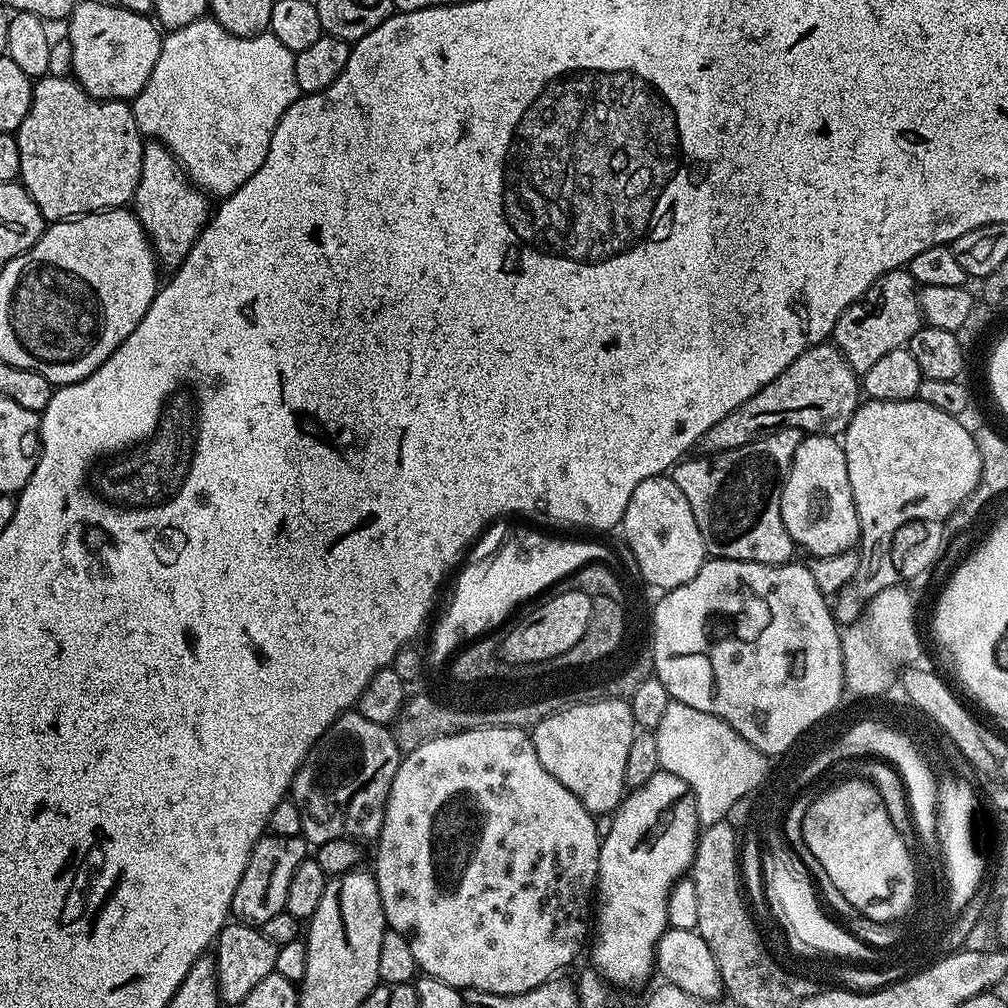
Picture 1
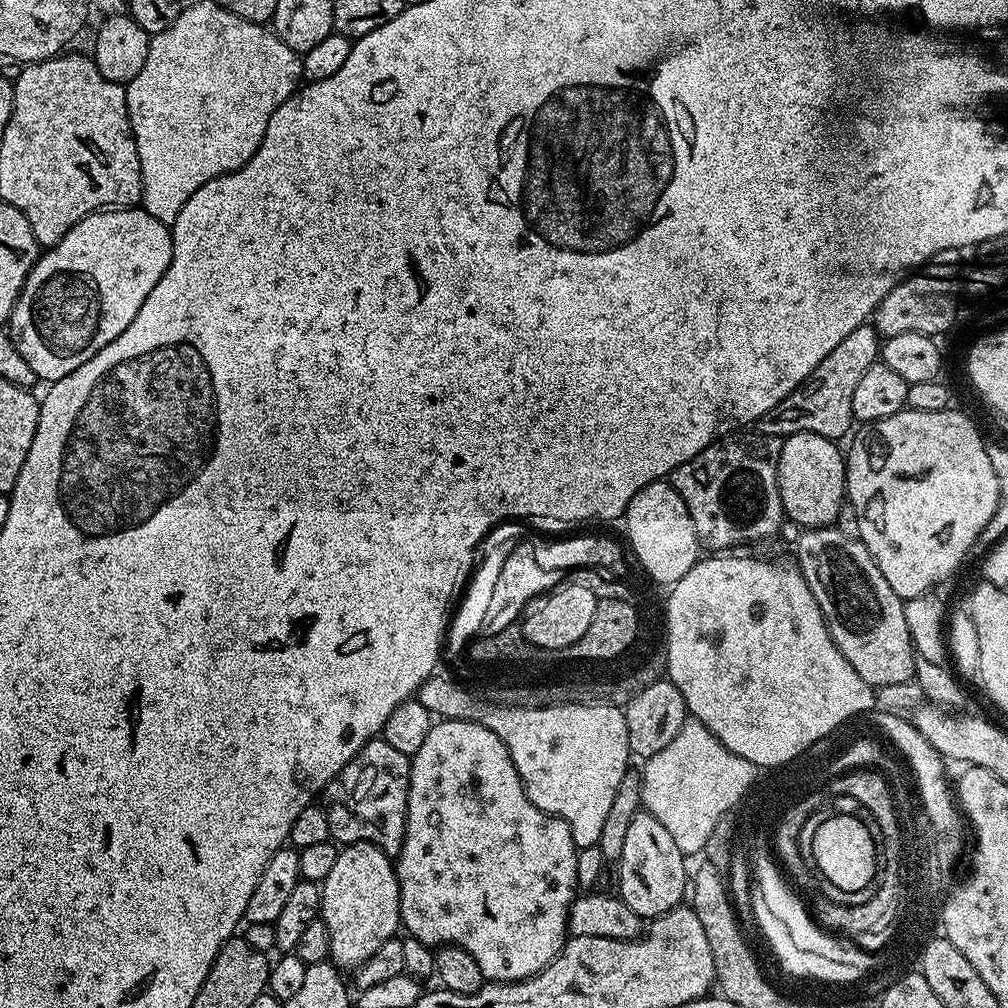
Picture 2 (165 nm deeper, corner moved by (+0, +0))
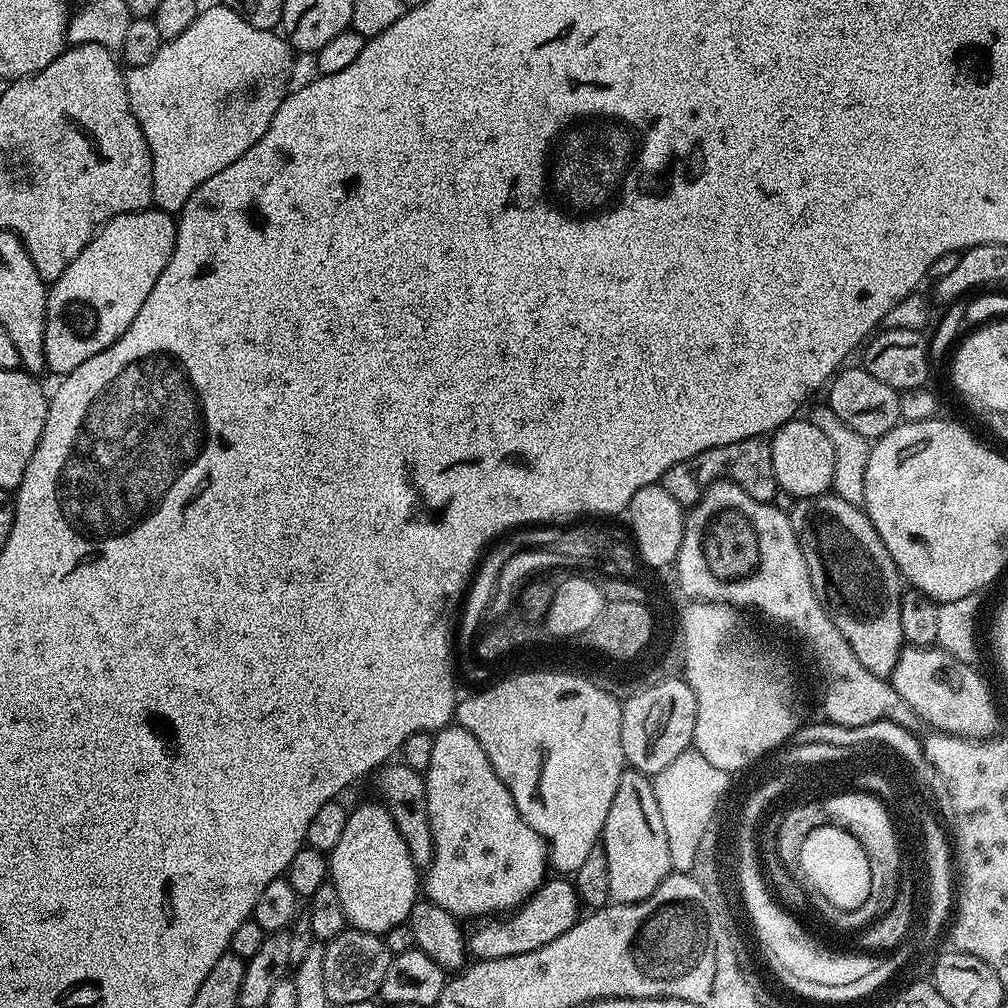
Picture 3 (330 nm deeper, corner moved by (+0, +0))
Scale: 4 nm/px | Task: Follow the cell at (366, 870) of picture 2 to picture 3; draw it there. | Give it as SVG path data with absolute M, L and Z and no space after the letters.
M375 803L360 804L349 811L346 830L342 830L338 846L328 856L328 874L349 925L363 932L383 934L407 921L422 884L390 810L383 803Z

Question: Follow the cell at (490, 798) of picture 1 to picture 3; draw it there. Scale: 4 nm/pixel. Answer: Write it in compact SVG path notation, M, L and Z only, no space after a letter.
M459 726L440 729L434 735L434 751L430 757L430 766L422 775L424 778L424 801L428 804L428 828L432 832L432 863L428 865L422 876L423 895L438 906L442 906L442 910L446 910L457 918L465 918L464 916L488 918L493 914L507 914L526 903L540 889L541 884L549 875L548 846L544 843L543 838L522 818L520 808L514 806L512 792L506 790L502 778L498 778L496 768L490 766L488 752L482 750L482 746L478 744L478 738L474 738L474 734L470 734L465 728Z

